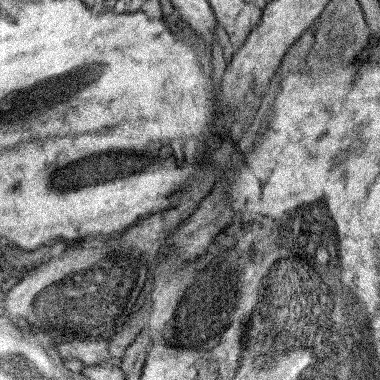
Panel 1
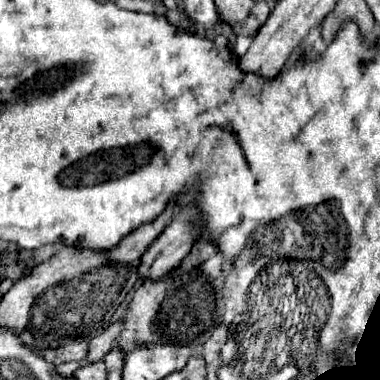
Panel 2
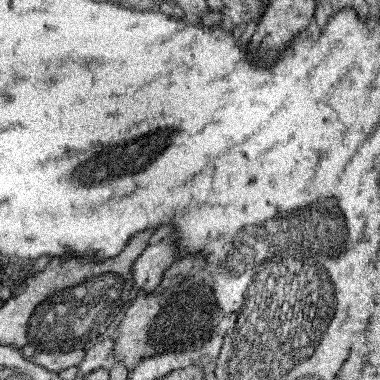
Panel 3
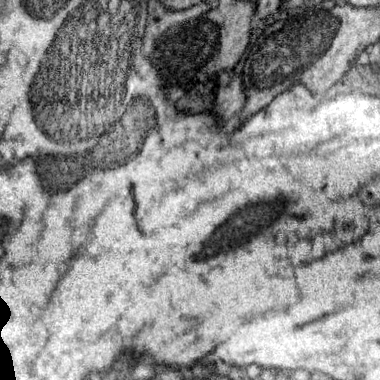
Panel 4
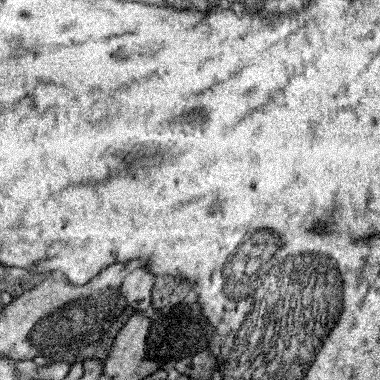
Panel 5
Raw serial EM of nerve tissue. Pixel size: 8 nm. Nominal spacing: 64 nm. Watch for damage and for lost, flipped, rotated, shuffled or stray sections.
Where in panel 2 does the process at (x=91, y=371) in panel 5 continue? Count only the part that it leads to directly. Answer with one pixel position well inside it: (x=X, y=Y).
(x=101, y=346)

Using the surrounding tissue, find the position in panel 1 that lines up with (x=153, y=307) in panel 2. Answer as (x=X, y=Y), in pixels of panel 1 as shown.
(x=167, y=312)

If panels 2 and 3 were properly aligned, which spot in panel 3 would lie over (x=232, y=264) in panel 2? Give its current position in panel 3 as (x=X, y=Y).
(x=234, y=263)

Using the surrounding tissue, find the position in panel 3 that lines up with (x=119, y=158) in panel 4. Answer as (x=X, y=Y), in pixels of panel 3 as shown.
(x=256, y=231)

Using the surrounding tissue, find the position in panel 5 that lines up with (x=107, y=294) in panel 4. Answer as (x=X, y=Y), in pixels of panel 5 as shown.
(x=278, y=98)

